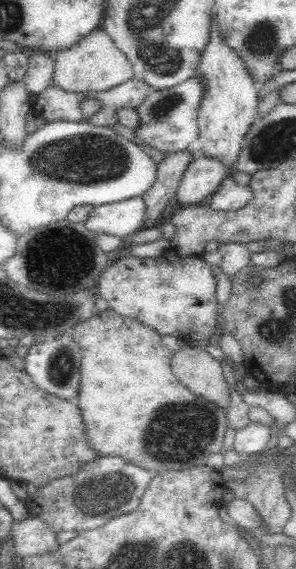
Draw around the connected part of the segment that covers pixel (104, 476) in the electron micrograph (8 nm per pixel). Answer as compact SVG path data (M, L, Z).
M97 457L91 462L86 462L75 474L55 479L45 486L38 487L34 495L24 499L24 505L31 518L39 517L53 529L53 532L73 530L81 533L99 528L112 518L134 511L154 475L153 471L131 464L121 457Z

